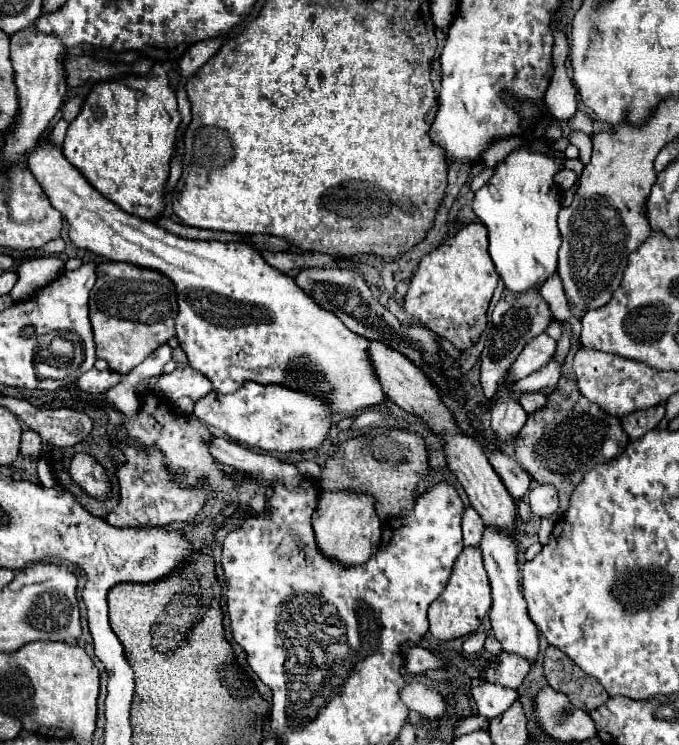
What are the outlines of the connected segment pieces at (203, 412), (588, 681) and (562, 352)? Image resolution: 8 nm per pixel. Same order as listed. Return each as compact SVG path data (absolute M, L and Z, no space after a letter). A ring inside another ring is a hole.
M245 382L235 394L207 394L195 402L193 416L235 442L283 454L315 450L331 428L331 412L323 398L289 390L279 384L261 386L257 382Z
M553 646L547 648L543 666L549 686L567 694L571 704L581 710L595 710L609 698L605 688L593 676L577 670L577 666L573 666L573 662Z
M564 321L562 323L562 337L561 339L557 342L557 347L556 347L556 352L554 354L554 358L563 366L565 358L568 354L568 351L571 348L572 340L570 339L571 337L571 332L568 328L568 324Z

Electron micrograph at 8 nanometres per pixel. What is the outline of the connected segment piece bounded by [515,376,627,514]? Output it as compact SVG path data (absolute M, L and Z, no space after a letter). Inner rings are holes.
M561 376L557 388L547 398L547 406L537 410L537 414L529 414L525 426L519 430L515 438L515 456L531 478L559 490L559 514L563 514L569 506L573 488L583 480L585 472L597 466L597 462L603 462L603 442L611 438L623 448L627 434L621 428L621 420L589 402L571 378Z

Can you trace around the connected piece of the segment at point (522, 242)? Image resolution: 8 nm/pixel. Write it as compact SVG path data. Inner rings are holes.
M523 144L507 154L507 158L497 164L491 180L475 192L473 212L487 228L491 260L511 292L519 294L541 286L557 272L557 250L561 246L557 214L561 210L561 190L553 190L557 188L553 178L559 170L563 170L563 160Z

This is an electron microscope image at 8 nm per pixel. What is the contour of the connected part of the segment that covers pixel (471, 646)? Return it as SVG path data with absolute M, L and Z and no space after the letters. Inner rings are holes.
M475 632L475 634L471 634L471 636L463 642L463 650L465 650L467 654L477 654L477 652L481 652L485 638L487 638L485 632Z

